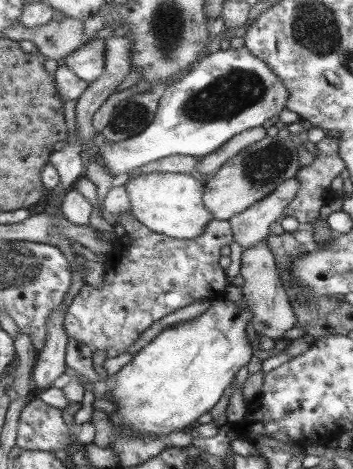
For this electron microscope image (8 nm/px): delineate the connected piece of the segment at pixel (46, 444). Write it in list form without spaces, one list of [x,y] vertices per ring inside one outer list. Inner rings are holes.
[[[34,396],[22,410],[18,433],[17,445],[20,449],[54,451],[66,449],[70,445],[70,429],[62,418],[62,410],[48,405]]]

